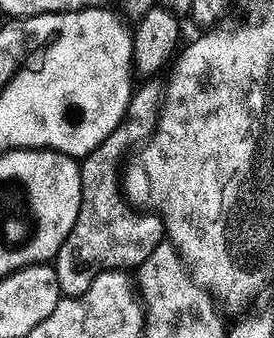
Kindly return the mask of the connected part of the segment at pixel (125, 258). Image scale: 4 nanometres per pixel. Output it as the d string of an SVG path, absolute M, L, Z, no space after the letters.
M146 79L141 83L143 85L139 89L137 86L131 92L126 114L116 131L112 131L112 135L108 135L108 139L104 139L104 143L97 145L87 157L81 158L78 167L82 188L80 211L72 231L68 231L68 239L64 239L58 256L52 262L58 285L67 297L79 297L88 291L96 275L109 269L137 270L164 239L162 221L157 213L135 209L122 192L120 170L132 151L149 141L154 134L162 101L166 98L166 86L162 81Z

